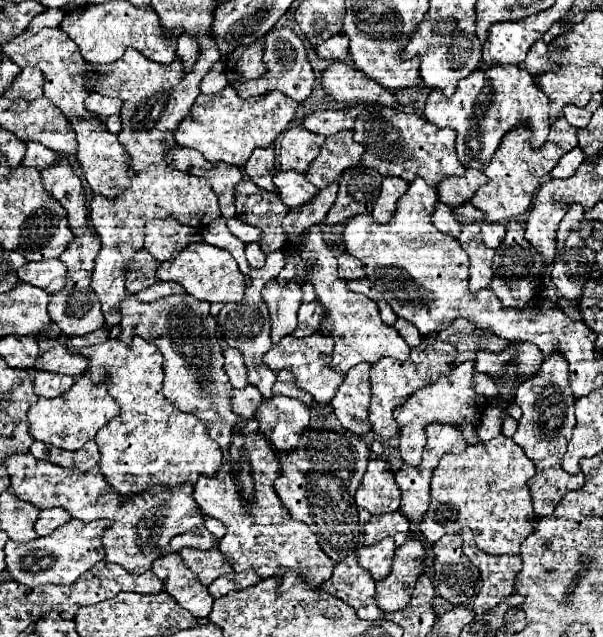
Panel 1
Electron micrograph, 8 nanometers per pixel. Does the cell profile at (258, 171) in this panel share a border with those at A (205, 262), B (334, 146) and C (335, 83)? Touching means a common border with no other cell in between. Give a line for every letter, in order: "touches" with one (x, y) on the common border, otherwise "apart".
A: apart
B: apart
C: apart

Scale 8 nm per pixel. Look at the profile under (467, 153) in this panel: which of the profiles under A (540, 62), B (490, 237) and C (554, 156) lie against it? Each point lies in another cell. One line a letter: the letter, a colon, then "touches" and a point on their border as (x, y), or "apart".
A: touches (526, 70)
B: apart
C: touches (529, 141)

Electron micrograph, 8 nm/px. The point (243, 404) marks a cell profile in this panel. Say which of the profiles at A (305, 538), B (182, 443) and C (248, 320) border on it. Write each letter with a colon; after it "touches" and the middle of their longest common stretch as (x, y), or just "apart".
A: touches (233, 410)
B: apart
C: touches (257, 389)

